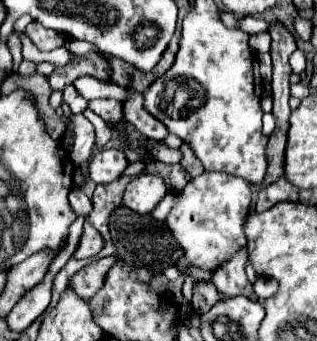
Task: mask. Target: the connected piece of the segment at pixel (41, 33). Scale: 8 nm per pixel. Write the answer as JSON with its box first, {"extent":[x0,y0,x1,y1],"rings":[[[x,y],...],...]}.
{"extent":[27,24,65,52],"rings":[[[29,24],[27,26],[27,36],[31,38],[31,42],[41,50],[41,52],[51,52],[59,46],[63,46],[65,36],[61,36],[59,32],[47,30],[41,24]]]}

